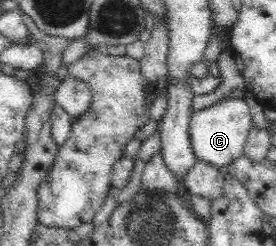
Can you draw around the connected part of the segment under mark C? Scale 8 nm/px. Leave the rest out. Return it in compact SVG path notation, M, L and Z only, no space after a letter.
M223 98L216 104L193 112L189 125L190 142L197 160L203 160L216 168L227 166L243 155L244 143L252 126L250 107L244 98Z

